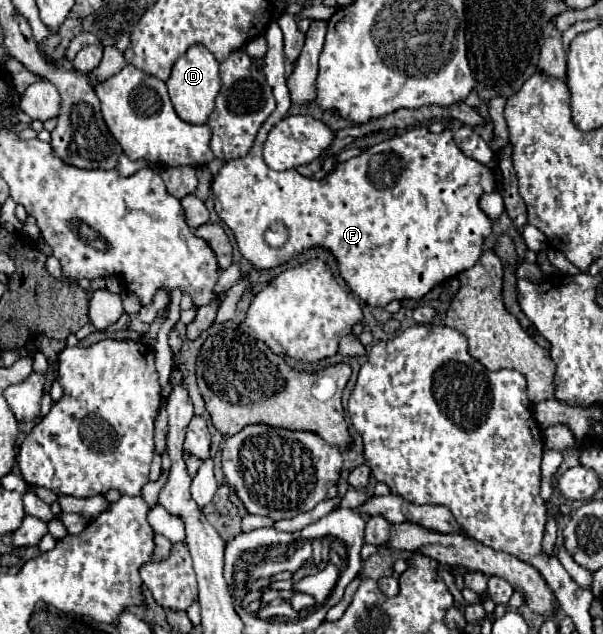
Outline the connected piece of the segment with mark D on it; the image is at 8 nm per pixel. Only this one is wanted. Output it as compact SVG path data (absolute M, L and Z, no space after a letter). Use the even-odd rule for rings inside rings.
M193 45L173 65L171 77L167 79L167 89L169 89L169 97L173 101L173 107L175 107L177 115L187 123L201 125L201 123L207 121L207 117L215 109L215 97L221 89L219 63L211 55L211 51L207 51L207 47Z

